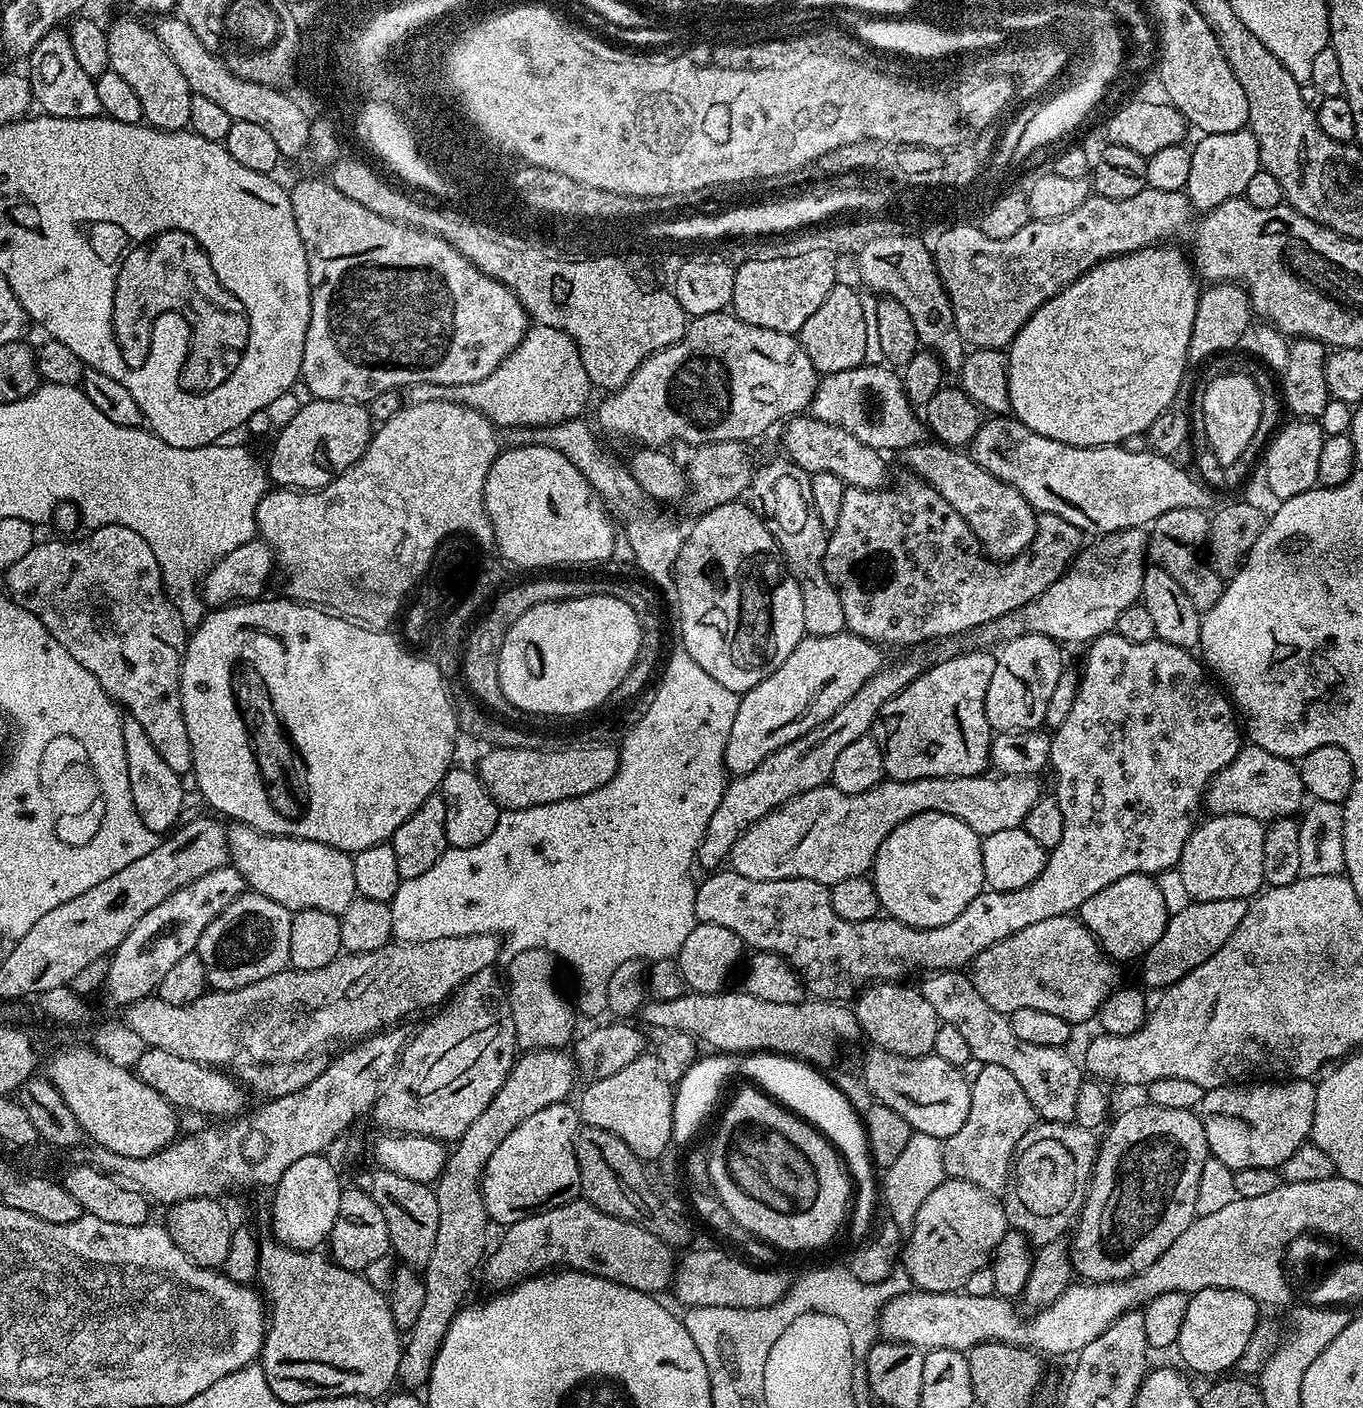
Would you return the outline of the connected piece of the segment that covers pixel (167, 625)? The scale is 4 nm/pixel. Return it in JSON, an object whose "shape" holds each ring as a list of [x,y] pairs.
{"shape":[[[111,524],[91,529],[84,535],[88,536],[82,537],[81,540],[56,538],[60,540],[48,540],[45,544],[36,542],[28,554],[23,555],[22,558],[10,565],[6,571],[6,578],[8,578],[6,591],[15,604],[22,606],[30,614],[39,618],[42,626],[46,626],[48,633],[57,640],[58,646],[63,646],[66,649],[66,654],[70,654],[72,661],[78,662],[86,670],[90,670],[90,674],[94,674],[94,678],[98,678],[98,682],[104,687],[106,694],[111,696],[127,715],[142,722],[142,730],[146,730],[150,742],[154,742],[158,754],[162,754],[162,759],[166,761],[166,766],[170,766],[170,770],[177,772],[180,777],[187,777],[192,772],[192,747],[190,746],[190,734],[186,734],[186,722],[182,714],[182,698],[180,697],[180,668],[184,664],[184,649],[186,647],[184,620],[170,602],[160,567],[154,558],[154,550],[150,550],[150,542],[146,542],[146,538],[142,538],[142,534],[134,534],[134,530],[130,530],[126,526]]]}

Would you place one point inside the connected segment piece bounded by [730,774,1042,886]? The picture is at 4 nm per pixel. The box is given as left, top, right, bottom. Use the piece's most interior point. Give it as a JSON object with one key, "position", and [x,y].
{"position":[825,836]}

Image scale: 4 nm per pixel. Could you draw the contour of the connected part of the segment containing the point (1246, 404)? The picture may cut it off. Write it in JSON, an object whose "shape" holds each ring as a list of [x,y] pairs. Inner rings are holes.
{"shape":[[[1224,372],[1221,376],[1216,376],[1204,388],[1204,397],[1199,397],[1198,412],[1204,415],[1204,436],[1206,439],[1206,447],[1210,449],[1218,464],[1230,465],[1241,457],[1242,452],[1246,450],[1246,446],[1250,445],[1258,430],[1258,418],[1262,418],[1262,394],[1258,390],[1258,386],[1253,382],[1251,375],[1244,372]]]}

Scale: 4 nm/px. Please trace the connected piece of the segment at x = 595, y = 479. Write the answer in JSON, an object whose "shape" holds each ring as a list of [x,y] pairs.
{"shape":[[[583,419],[565,420],[559,424],[541,427],[535,431],[535,439],[549,447],[556,448],[577,469],[597,492],[597,496],[615,511],[618,510],[624,518],[626,540],[637,566],[662,590],[672,602],[676,599],[676,579],[674,575],[677,556],[683,544],[683,535],[670,523],[658,516],[649,520],[645,514],[644,491],[635,482],[628,469],[618,470],[617,466],[604,456],[593,432]]]}

